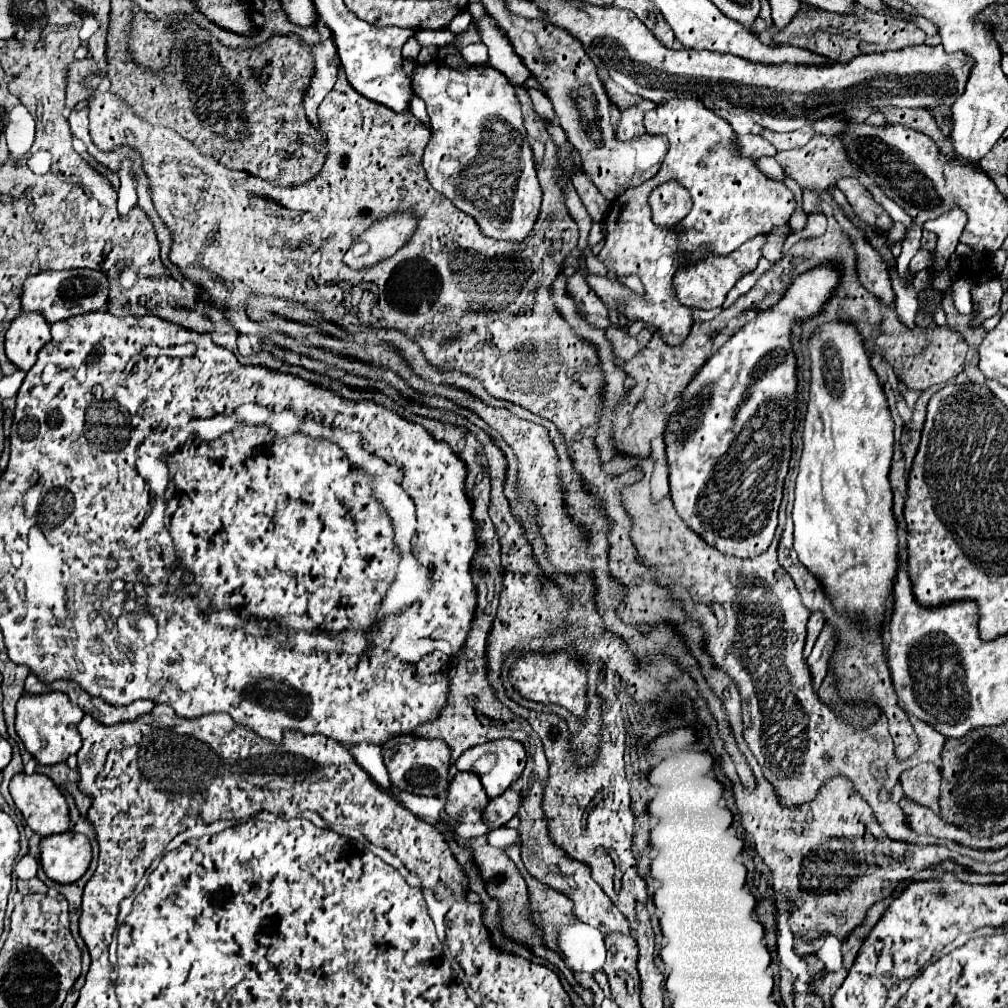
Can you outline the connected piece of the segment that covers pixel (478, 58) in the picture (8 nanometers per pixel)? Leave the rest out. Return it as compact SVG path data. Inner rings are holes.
M477 42L477 44L469 44L465 48L461 48L461 56L465 58L465 62L469 64L485 64L487 62L487 48Z

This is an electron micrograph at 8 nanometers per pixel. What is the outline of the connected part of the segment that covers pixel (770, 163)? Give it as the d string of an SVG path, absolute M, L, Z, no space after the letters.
M762 157L756 161L756 165L765 175L779 181L780 177L777 175L777 166L780 165L773 157Z

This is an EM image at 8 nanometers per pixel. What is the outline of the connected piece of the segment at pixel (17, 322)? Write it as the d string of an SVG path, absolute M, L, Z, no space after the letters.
M23 312L11 322L5 334L5 354L21 372L27 372L37 360L37 352L47 342L49 324L45 324L37 312Z

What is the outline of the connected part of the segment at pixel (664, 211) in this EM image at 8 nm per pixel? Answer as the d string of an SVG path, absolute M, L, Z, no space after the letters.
M677 182L663 184L651 196L651 210L653 210L653 222L657 222L657 226L661 228L673 226L681 218L685 218L691 210L689 192L685 192Z

